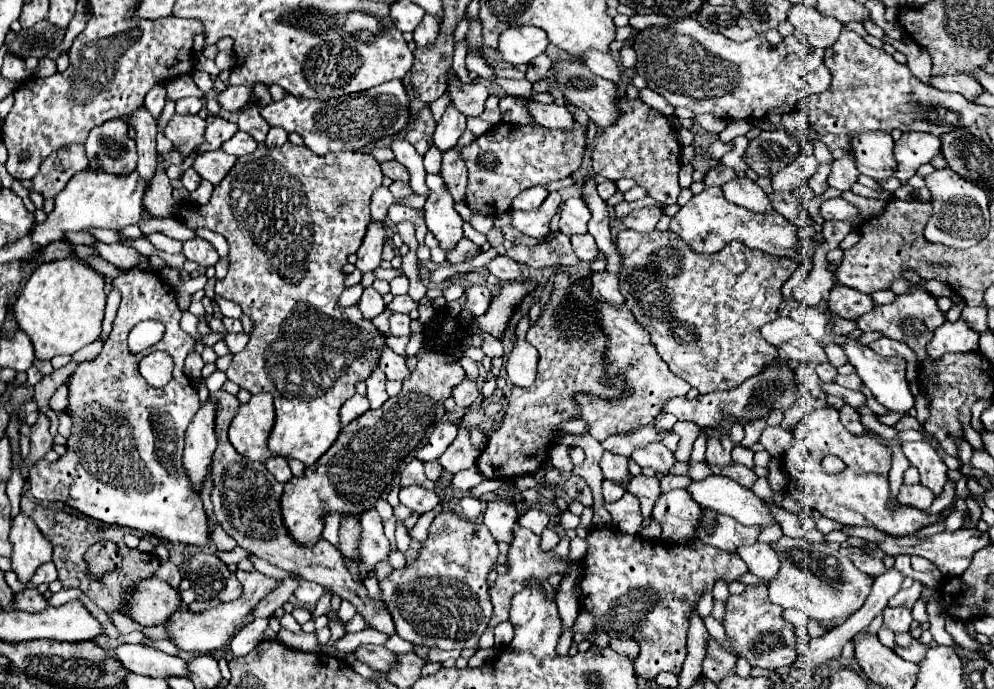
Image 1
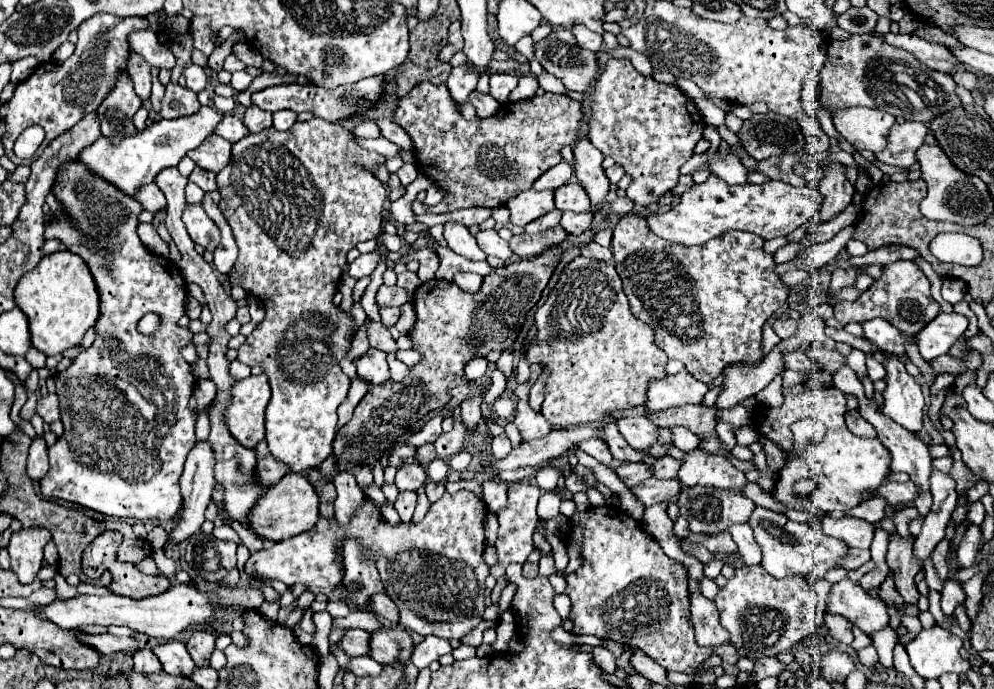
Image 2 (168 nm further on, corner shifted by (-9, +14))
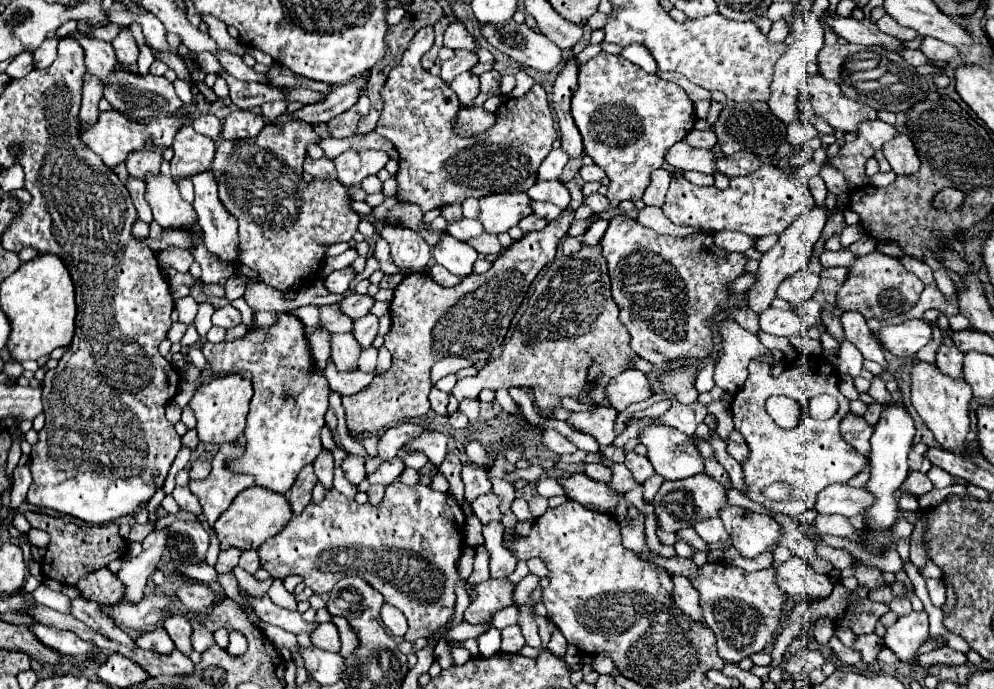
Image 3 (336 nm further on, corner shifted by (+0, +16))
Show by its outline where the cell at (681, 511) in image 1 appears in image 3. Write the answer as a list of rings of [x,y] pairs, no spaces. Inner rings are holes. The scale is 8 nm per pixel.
[[[581,472],[561,476],[557,482],[565,490],[565,496],[569,500],[579,502],[581,506],[589,510],[597,510],[603,514],[615,514],[615,506],[619,498],[607,488],[607,484],[597,484],[595,480],[589,480]]]

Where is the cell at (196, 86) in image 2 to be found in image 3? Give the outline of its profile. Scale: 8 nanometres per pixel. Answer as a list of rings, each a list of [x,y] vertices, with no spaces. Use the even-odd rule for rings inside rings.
[[[145,14],[145,16],[121,16],[119,18],[119,24],[121,26],[129,26],[129,24],[139,24],[141,26],[141,30],[143,30],[143,36],[145,36],[145,40],[151,44],[151,46],[155,46],[157,50],[163,50],[163,52],[169,52],[171,50],[171,46],[167,44],[167,40],[165,40],[165,28],[163,28],[163,24],[159,22],[159,18],[155,18],[153,14]]]

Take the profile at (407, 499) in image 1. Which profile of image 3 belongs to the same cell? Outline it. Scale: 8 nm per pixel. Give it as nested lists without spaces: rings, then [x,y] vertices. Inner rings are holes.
[[[393,458],[389,462],[383,462],[373,474],[367,474],[367,480],[369,480],[369,484],[383,484],[383,486],[387,486],[403,472],[403,468],[405,468],[403,460],[401,458]]]

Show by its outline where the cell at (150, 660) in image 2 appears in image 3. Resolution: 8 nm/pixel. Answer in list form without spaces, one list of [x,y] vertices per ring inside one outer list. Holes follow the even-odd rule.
[[[75,598],[75,600],[71,600],[71,614],[77,620],[85,622],[91,630],[101,632],[103,636],[109,636],[111,640],[117,640],[119,644],[125,644],[125,646],[135,648],[135,642],[113,620],[109,620],[107,614],[101,612],[101,606],[99,604],[89,602],[89,600],[85,602],[83,598]]]

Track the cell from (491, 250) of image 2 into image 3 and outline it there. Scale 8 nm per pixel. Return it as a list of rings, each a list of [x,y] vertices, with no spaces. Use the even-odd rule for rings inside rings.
[[[461,218],[461,220],[455,220],[455,222],[449,222],[447,224],[447,232],[457,238],[457,240],[469,240],[477,234],[483,234],[483,228],[481,228],[481,222],[479,220],[469,220],[469,218]]]

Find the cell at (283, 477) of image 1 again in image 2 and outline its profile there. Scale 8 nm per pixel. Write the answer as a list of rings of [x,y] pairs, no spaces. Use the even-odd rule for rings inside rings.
[[[260,442],[256,446],[256,454],[258,454],[258,478],[262,478],[266,486],[276,484],[288,472],[288,466],[270,454],[266,442]]]

